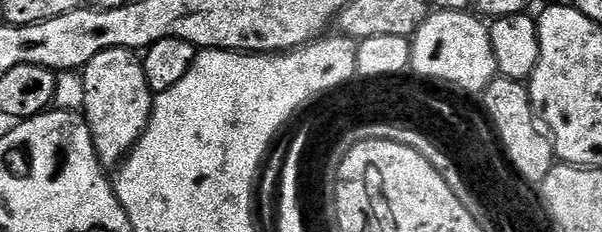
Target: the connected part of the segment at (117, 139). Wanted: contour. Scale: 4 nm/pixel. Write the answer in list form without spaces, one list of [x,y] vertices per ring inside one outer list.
[[[132,49],[100,51],[96,59],[81,70],[84,83],[82,109],[92,131],[92,143],[103,166],[117,166],[134,150],[134,144],[144,135],[154,110],[155,94],[148,87],[142,57]]]

